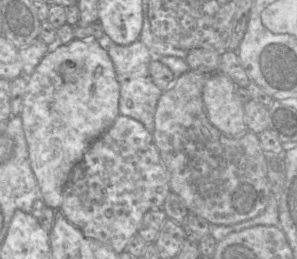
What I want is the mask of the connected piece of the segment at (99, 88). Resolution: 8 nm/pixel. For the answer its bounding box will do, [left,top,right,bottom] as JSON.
[20,39,120,210]

